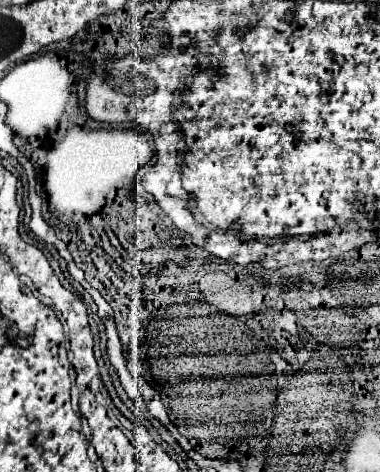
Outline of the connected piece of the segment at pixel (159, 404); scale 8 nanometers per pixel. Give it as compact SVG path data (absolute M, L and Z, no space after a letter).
M154 394L154 396L150 398L150 412L152 412L152 416L158 418L162 424L164 424L164 420L168 418L168 412L166 412L166 408L164 408L164 402L162 402L160 394Z

